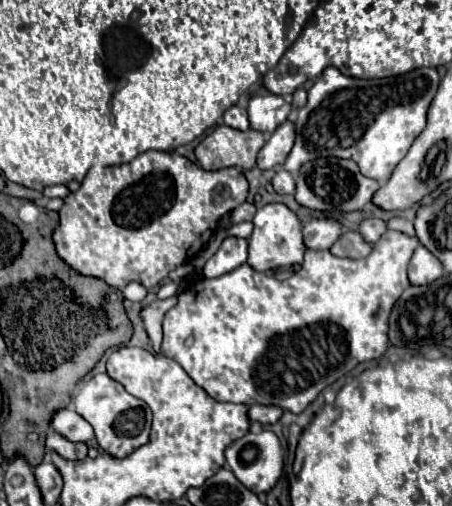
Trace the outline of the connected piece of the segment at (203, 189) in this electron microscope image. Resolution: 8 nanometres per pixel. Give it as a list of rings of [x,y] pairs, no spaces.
[[[147,150],[139,154],[131,164],[123,166],[93,166],[81,188],[65,198],[59,210],[61,222],[53,234],[59,256],[83,276],[95,276],[109,286],[123,290],[129,282],[137,280],[147,288],[159,284],[173,268],[189,262],[201,252],[201,248],[217,230],[225,212],[241,206],[247,198],[249,182],[237,168],[221,168],[207,172],[177,150],[159,152]]]

